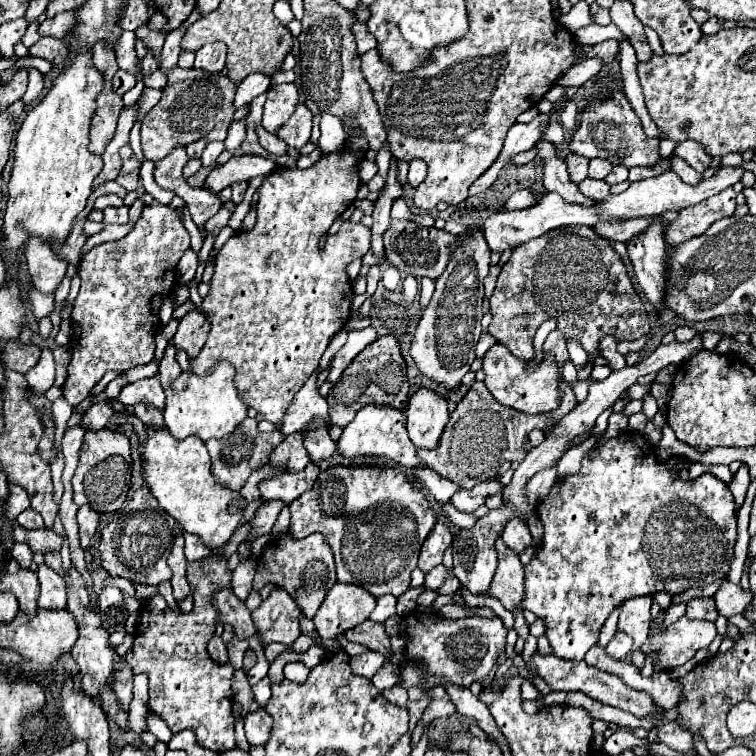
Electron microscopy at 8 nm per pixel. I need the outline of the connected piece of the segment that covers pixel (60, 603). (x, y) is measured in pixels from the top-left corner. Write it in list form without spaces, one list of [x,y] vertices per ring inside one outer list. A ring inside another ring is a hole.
[[[39,566],[37,578],[41,584],[37,606],[41,610],[59,610],[67,606],[67,594],[65,594],[65,580],[53,572],[49,566]]]

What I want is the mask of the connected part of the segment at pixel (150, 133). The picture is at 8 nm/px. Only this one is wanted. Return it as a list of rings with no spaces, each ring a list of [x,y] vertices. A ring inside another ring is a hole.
[[[175,66],[169,72],[169,82],[163,88],[163,96],[159,104],[149,110],[149,114],[141,122],[141,148],[147,160],[165,158],[175,146],[187,146],[199,140],[203,134],[215,128],[219,122],[231,122],[235,116],[235,90],[237,84],[221,72],[207,72],[201,68],[183,70]]]

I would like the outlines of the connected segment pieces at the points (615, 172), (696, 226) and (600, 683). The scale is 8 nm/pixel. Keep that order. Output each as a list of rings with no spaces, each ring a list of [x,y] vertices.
[[[615,166],[615,168],[611,170],[611,174],[609,174],[605,180],[613,186],[613,184],[619,184],[619,182],[627,180],[627,176],[629,176],[629,170],[627,170],[625,166]]]
[[[729,186],[723,192],[695,204],[687,206],[679,212],[679,218],[671,222],[671,230],[663,234],[667,238],[667,244],[679,246],[681,242],[687,242],[699,234],[703,234],[713,222],[727,218],[735,212],[735,190]]]
[[[535,652],[531,660],[533,660],[533,666],[535,666],[537,674],[551,686],[551,690],[563,690],[563,692],[581,690],[583,694],[587,694],[587,696],[603,702],[603,704],[609,704],[609,706],[615,706],[619,710],[631,712],[631,714],[635,714],[639,718],[657,708],[647,692],[637,692],[637,690],[629,688],[627,684],[623,684],[623,680],[619,676],[613,676],[613,674],[607,674],[607,672],[597,670],[593,666],[587,666],[585,660],[569,662],[565,658],[557,658],[555,654],[539,654],[539,652]]]

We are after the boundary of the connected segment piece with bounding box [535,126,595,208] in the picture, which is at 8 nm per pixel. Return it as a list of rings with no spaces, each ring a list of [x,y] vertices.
[[[545,126],[545,130],[541,132],[541,138],[537,140],[535,148],[539,150],[539,160],[543,162],[543,186],[547,192],[555,192],[559,194],[561,198],[565,198],[567,202],[573,202],[573,204],[579,204],[579,206],[587,206],[587,208],[593,208],[593,200],[587,198],[579,186],[575,182],[571,182],[569,178],[569,172],[567,172],[567,164],[565,160],[561,158],[559,150],[555,148],[553,142],[547,142],[545,140],[545,132],[547,132],[549,126]]]

